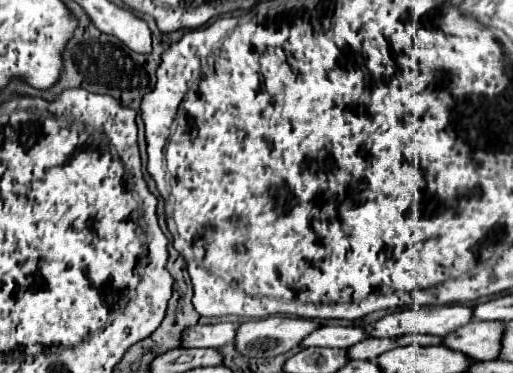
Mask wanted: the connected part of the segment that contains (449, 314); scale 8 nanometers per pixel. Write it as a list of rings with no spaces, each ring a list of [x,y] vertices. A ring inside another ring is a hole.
[[[466,304],[432,306],[432,308],[410,308],[394,312],[374,322],[370,336],[394,338],[402,334],[434,334],[448,336],[454,328],[468,324],[474,318],[474,308]]]

